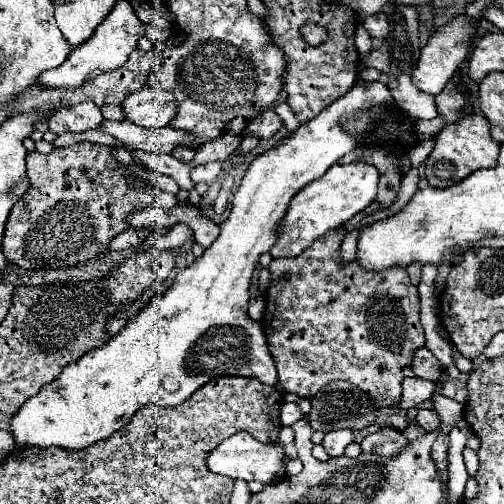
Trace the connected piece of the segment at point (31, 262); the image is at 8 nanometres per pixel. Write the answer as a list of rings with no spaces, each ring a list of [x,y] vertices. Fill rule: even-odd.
[[[77,142],[45,156],[27,152],[27,178],[31,186],[15,202],[3,236],[5,258],[27,272],[69,268],[101,258],[109,242],[129,230],[127,216],[151,206],[161,192],[119,162],[115,148],[93,142]],[[131,180],[141,186],[133,186]]]

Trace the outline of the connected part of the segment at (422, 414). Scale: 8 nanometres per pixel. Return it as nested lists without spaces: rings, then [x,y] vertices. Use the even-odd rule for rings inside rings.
[[[421,408],[419,414],[417,414],[417,424],[425,430],[425,432],[433,432],[439,428],[439,416],[435,410],[427,410],[427,408]]]

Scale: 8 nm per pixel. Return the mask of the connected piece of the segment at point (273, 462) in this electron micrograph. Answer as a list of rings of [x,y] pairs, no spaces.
[[[237,432],[231,438],[223,440],[209,456],[207,456],[207,466],[211,472],[215,474],[223,474],[229,476],[233,480],[257,480],[263,484],[277,484],[279,480],[283,480],[285,470],[283,470],[283,458],[285,458],[285,448],[275,444],[263,444],[259,440],[255,440],[251,434],[247,432]]]

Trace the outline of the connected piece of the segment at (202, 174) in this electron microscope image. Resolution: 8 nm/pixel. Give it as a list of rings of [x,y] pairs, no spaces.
[[[209,162],[209,164],[203,164],[203,166],[197,166],[191,170],[191,182],[193,184],[199,184],[199,182],[205,182],[205,184],[211,184],[213,180],[219,178],[223,166],[221,162]]]

